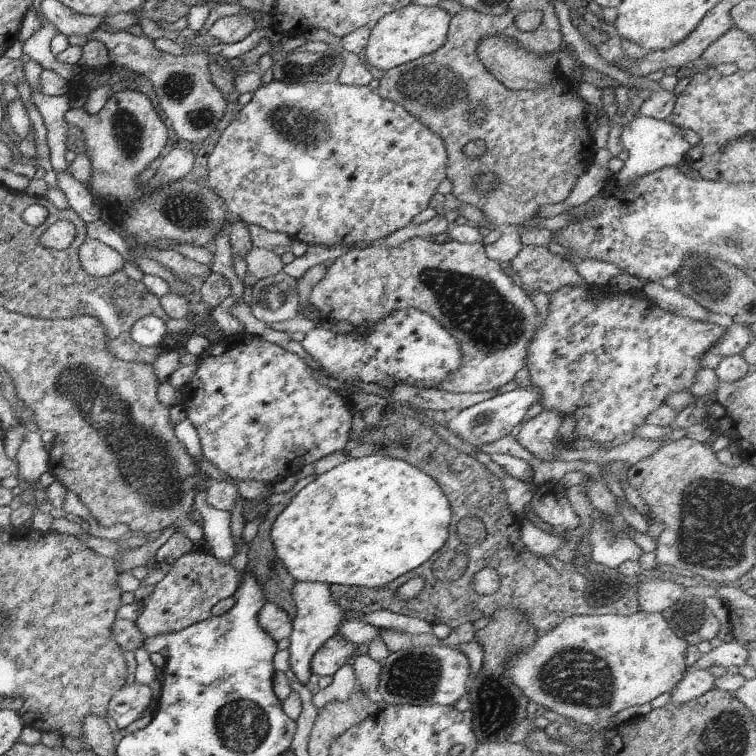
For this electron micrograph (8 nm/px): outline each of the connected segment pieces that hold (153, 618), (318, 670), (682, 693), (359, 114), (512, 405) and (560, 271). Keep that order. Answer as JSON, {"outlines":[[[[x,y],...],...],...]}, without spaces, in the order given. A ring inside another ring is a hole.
{"outlines":[[[[205,550],[184,554],[170,567],[170,572],[154,586],[150,597],[142,603],[142,612],[135,621],[144,636],[172,634],[206,620],[212,616],[212,608],[233,596],[241,584],[238,570],[230,561],[220,562]]],[[[334,634],[315,654],[310,662],[312,675],[333,676],[338,668],[357,655],[363,648],[348,642],[342,634]]],[[[696,670],[687,673],[681,679],[681,682],[678,682],[674,686],[674,689],[670,690],[670,703],[684,704],[684,702],[700,698],[702,694],[706,694],[706,692],[715,689],[714,678],[708,671]]],[[[272,80],[268,84],[261,82],[261,86],[253,94],[252,100],[244,105],[244,108],[234,116],[234,120],[222,130],[214,150],[210,152],[210,156],[206,160],[207,184],[222,198],[225,208],[234,218],[240,218],[240,220],[264,228],[268,232],[280,232],[309,246],[342,244],[346,246],[346,244],[355,245],[358,242],[372,242],[387,238],[409,225],[414,220],[414,216],[418,216],[420,212],[428,208],[430,198],[437,194],[436,188],[440,186],[442,180],[446,179],[448,156],[441,134],[432,132],[426,122],[414,118],[400,104],[380,98],[377,92],[370,90],[368,86],[344,85],[338,82],[286,84],[286,82]]],[[[531,382],[528,387],[518,386],[512,392],[499,394],[490,400],[466,408],[462,412],[453,412],[448,418],[448,424],[454,434],[478,449],[484,444],[492,444],[495,440],[508,436],[520,422],[524,421],[524,416],[530,407],[540,403],[538,401],[542,403],[540,390]]],[[[523,246],[510,264],[520,276],[522,290],[528,298],[533,290],[552,296],[560,288],[576,288],[585,283],[570,260],[552,254],[546,246]]]]}

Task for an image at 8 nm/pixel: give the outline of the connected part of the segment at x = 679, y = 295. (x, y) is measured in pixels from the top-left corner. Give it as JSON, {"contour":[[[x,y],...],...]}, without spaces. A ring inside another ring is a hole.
{"contour":[[[651,282],[647,283],[643,288],[646,298],[652,300],[652,304],[654,304],[654,306],[660,306],[662,310],[666,310],[666,312],[670,312],[670,314],[676,314],[676,316],[682,316],[682,318],[690,318],[690,320],[706,322],[709,317],[709,312],[698,304],[698,302],[694,300],[693,296],[686,296],[684,291],[687,291],[686,287],[682,292],[680,292],[680,290],[666,290],[664,286]]]}

